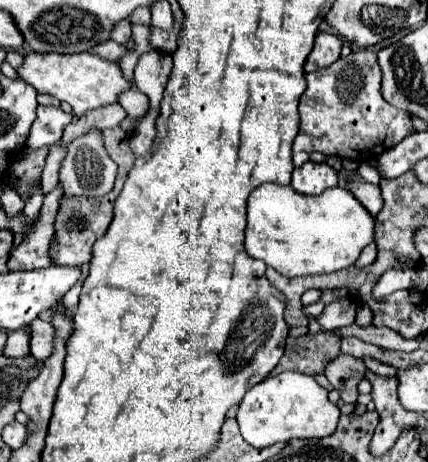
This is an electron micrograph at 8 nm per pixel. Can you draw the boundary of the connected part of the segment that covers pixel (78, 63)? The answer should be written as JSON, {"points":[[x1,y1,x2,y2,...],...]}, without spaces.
{"points":[[28,52,24,56,24,62,16,68,16,72,22,80,32,84,38,90,38,94,50,94,60,102,68,102,76,116,82,116,84,112,104,104,114,104,118,100,118,94,130,88,130,82,122,76,122,70,116,62,108,62,90,52,80,54]]}

